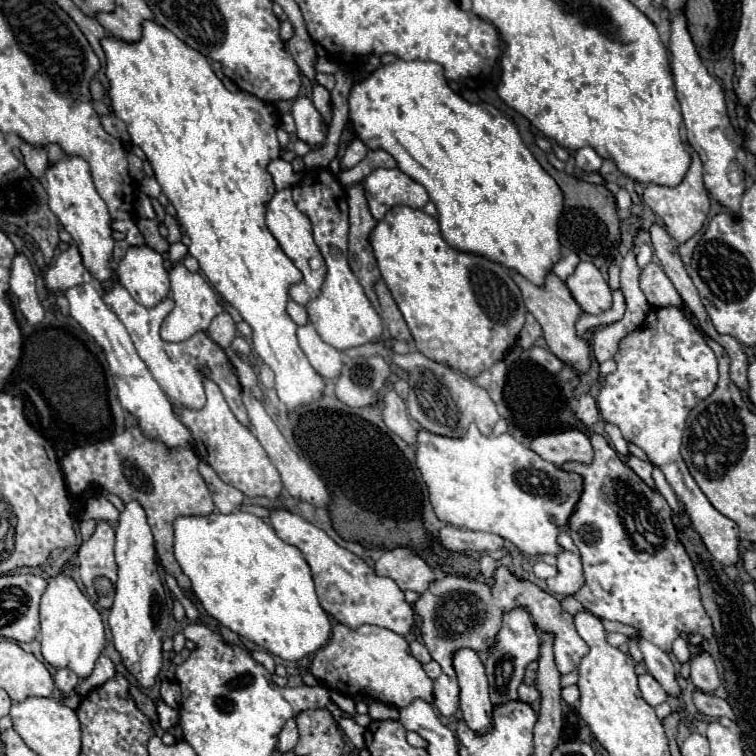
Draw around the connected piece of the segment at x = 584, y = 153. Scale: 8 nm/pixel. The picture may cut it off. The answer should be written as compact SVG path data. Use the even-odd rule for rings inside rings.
M583 147L583 149L579 149L579 151L575 153L575 163L577 163L577 167L579 167L581 171L593 173L593 171L599 171L603 159L601 159L591 147Z

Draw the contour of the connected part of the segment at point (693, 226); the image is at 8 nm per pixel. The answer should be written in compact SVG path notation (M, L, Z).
M689 147L689 153L691 153L691 167L689 167L685 179L677 187L663 187L663 185L651 183L651 185L645 187L645 193L643 193L643 201L665 221L671 237L677 243L689 239L691 235L695 235L703 227L703 223L707 219L707 213L709 213L709 205L711 205L709 193L707 193L707 189L703 185L701 159L691 147Z

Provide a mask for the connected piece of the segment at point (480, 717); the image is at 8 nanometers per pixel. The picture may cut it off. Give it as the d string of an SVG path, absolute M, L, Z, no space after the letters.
M457 649L453 653L453 667L461 689L463 721L477 733L489 731L493 703L489 701L487 675L479 655L473 649Z

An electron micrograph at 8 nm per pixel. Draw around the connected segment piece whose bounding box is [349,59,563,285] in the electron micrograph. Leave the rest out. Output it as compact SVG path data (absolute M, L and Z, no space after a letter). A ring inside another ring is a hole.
M398 59L391 65L379 65L369 77L365 77L363 81L359 81L359 83L355 83L351 87L351 91L349 91L349 123L353 125L353 133L355 133L357 139L361 139L373 151L375 149L383 149L389 155L393 155L393 159L397 161L399 169L425 187L425 191L429 193L429 199L435 203L435 207L439 211L441 235L451 247L457 247L459 251L485 255L487 259L493 259L493 261L497 261L497 263L501 263L505 267L517 269L531 283L537 283L537 285L543 283L545 275L551 271L551 265L557 263L559 257L561 257L559 235L557 235L557 219L559 219L559 213L563 209L563 195L561 195L561 189L557 187L557 183L553 181L553 177L543 171L543 167L537 163L537 159L525 147L525 143L521 141L521 135L519 135L519 131L517 131L517 127L513 125L511 119L499 115L499 111L493 105L489 105L489 103L473 105L473 103L467 103L457 93L453 93L451 87L447 85L447 81L445 81L443 67L439 63Z

